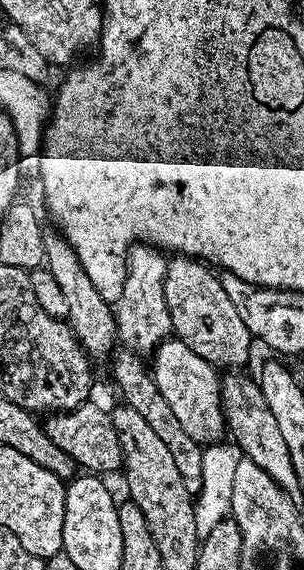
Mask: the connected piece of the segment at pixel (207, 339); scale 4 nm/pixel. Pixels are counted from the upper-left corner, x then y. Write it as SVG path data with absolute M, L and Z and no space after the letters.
M176 256L167 257L164 300L168 300L172 316L173 337L188 344L210 366L234 372L249 360L252 339L248 328L240 320L228 292L224 292L224 284L220 284L217 273L207 263L196 258L180 262Z

